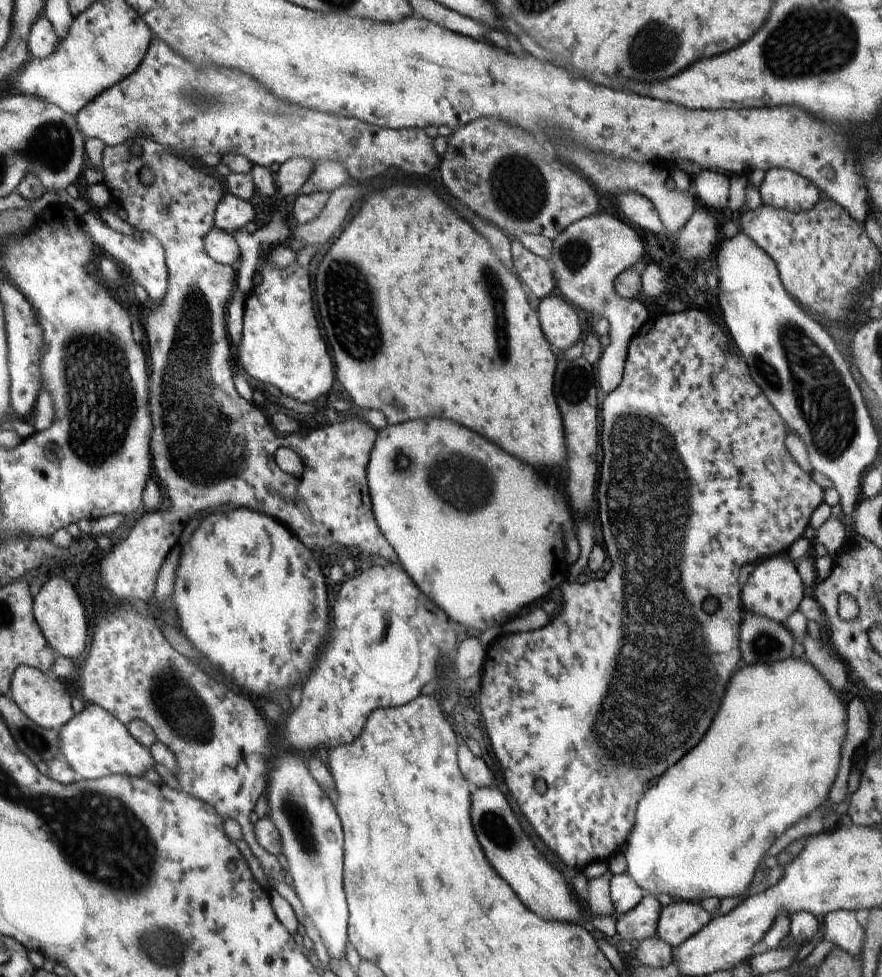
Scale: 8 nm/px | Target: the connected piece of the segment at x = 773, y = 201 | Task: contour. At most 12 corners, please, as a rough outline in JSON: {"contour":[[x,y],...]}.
{"contour":[[771,169],[757,188],[762,204],[806,212],[821,200],[815,185]]}

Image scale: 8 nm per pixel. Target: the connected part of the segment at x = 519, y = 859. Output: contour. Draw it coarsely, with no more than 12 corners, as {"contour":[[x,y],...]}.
{"contour":[[496,787],[471,790],[490,866],[546,920],[576,923],[570,883]]}

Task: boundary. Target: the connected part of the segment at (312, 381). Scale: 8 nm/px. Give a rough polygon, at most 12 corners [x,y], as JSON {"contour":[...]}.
{"contour":[[274,269],[246,297],[238,360],[313,404],[334,384],[308,272]]}

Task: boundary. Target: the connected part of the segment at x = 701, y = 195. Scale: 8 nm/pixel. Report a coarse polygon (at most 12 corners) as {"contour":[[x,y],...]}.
{"contour":[[701,171],[693,178],[698,204],[710,211],[729,203],[730,177]]}

